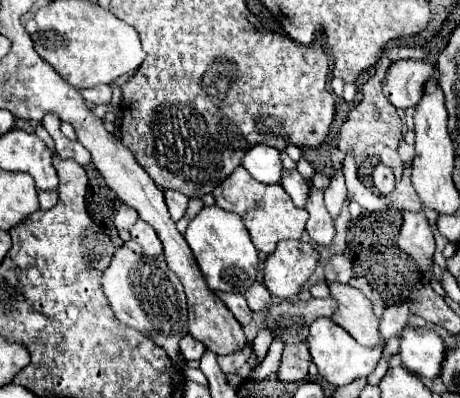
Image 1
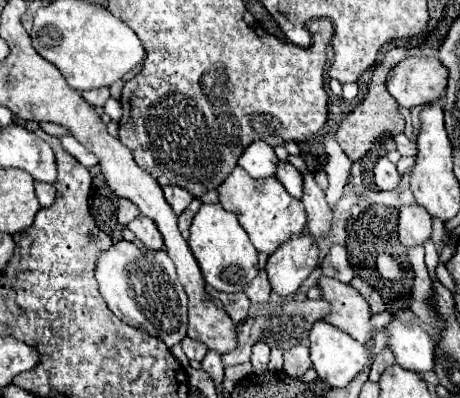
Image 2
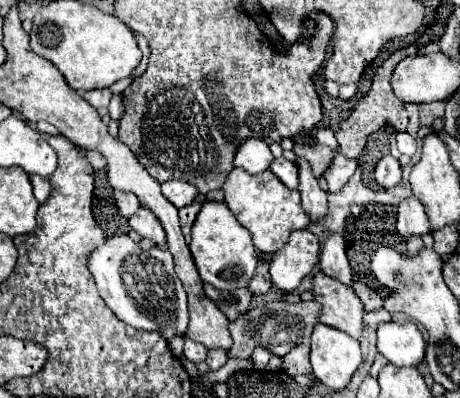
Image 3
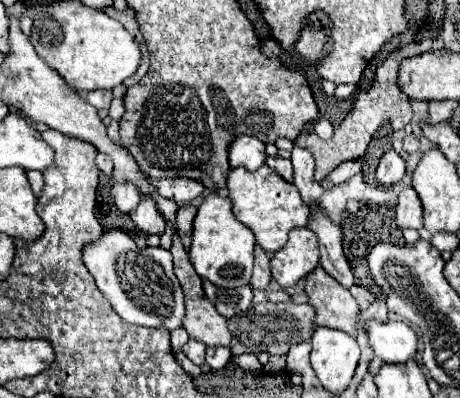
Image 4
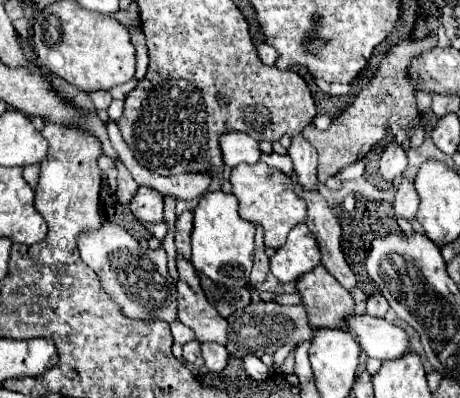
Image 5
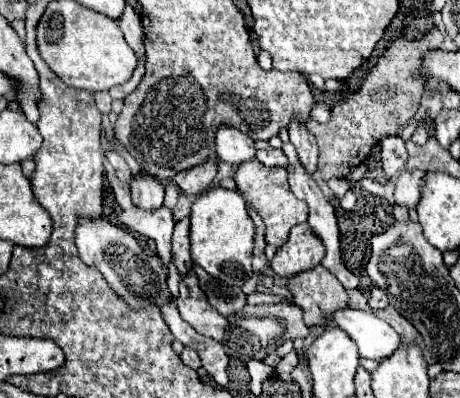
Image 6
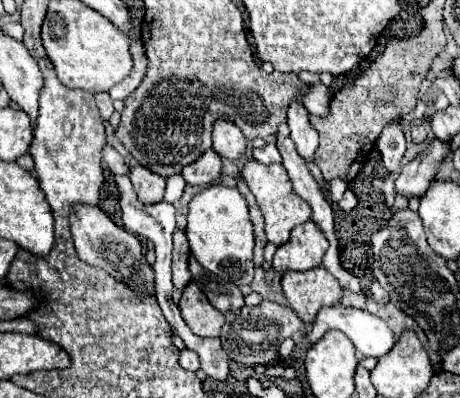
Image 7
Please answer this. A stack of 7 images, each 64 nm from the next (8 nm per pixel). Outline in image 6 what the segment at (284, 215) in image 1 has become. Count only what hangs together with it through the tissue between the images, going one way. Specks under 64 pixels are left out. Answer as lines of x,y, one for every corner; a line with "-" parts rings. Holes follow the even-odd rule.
248,160
242,162
240,168
234,174
236,190
242,194
246,204
252,204
252,208
260,214
260,218
266,224
266,242
272,246
282,246
288,240
288,232
292,226
306,222
308,216
308,206
304,200
298,200
290,186
288,186
288,176
284,168
266,168
258,160

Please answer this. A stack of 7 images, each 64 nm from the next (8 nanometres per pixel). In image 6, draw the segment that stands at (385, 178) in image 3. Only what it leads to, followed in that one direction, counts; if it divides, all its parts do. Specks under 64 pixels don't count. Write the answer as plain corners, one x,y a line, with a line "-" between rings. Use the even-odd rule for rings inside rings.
388,136
380,142
382,148
382,168
388,178
398,176
406,168
408,152
404,148
404,140
400,136

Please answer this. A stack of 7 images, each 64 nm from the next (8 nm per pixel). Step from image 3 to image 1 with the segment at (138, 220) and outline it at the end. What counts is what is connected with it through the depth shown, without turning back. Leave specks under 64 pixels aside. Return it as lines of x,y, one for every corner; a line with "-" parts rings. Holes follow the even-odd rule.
138,220
132,228
130,228
130,234
132,234
132,240
138,242
142,246
142,252
144,256
160,256
162,254
162,244
154,232
154,228
150,228
148,224
144,224
142,220

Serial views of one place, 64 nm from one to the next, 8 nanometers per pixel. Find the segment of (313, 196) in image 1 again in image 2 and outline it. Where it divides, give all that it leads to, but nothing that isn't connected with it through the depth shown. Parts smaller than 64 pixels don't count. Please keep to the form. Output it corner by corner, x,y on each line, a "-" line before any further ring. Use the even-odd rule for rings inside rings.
312,172
304,174
304,196
302,204
308,214
308,232
314,238
326,238
332,228
332,210
324,200
322,188
314,182

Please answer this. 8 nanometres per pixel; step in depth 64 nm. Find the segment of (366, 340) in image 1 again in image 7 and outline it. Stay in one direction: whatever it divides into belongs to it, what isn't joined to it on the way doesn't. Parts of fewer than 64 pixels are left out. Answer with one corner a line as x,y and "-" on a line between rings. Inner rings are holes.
324,266
308,272
286,272
282,276
282,290
298,316
312,324
320,308
336,306
342,300
342,286

